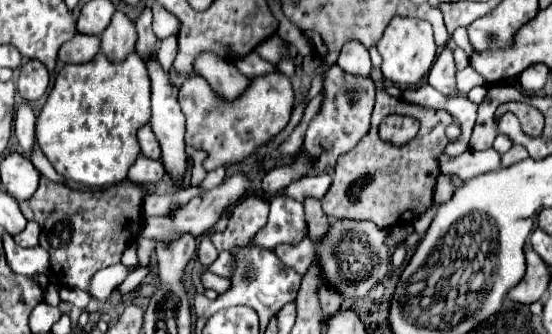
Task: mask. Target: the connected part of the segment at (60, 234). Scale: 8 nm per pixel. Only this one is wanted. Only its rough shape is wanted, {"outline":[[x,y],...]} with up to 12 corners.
{"outline":[[42,175],[20,211],[52,275],[86,289],[144,221],[128,179],[72,191]]}

